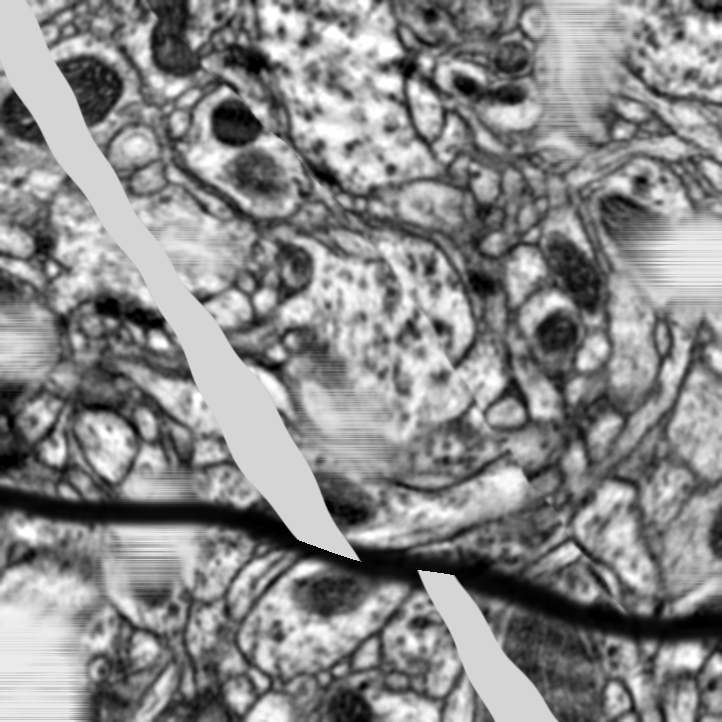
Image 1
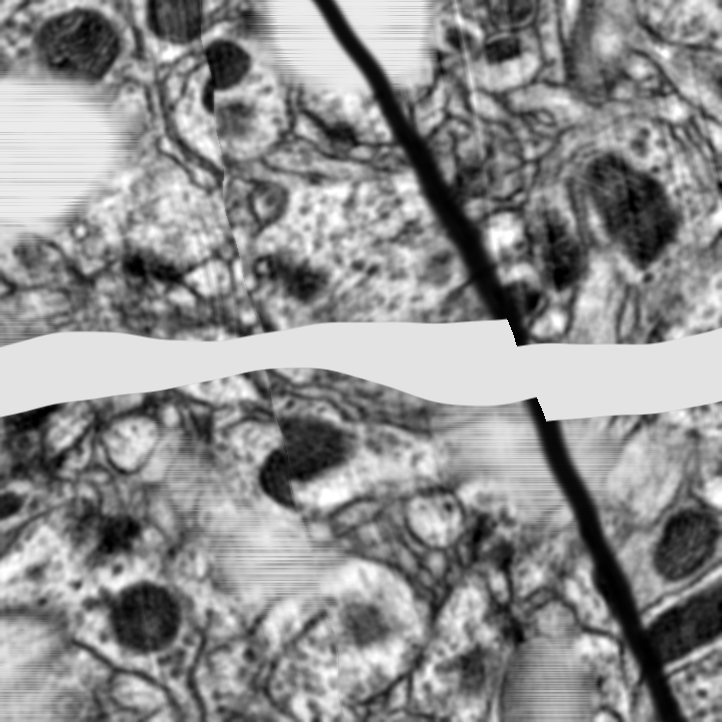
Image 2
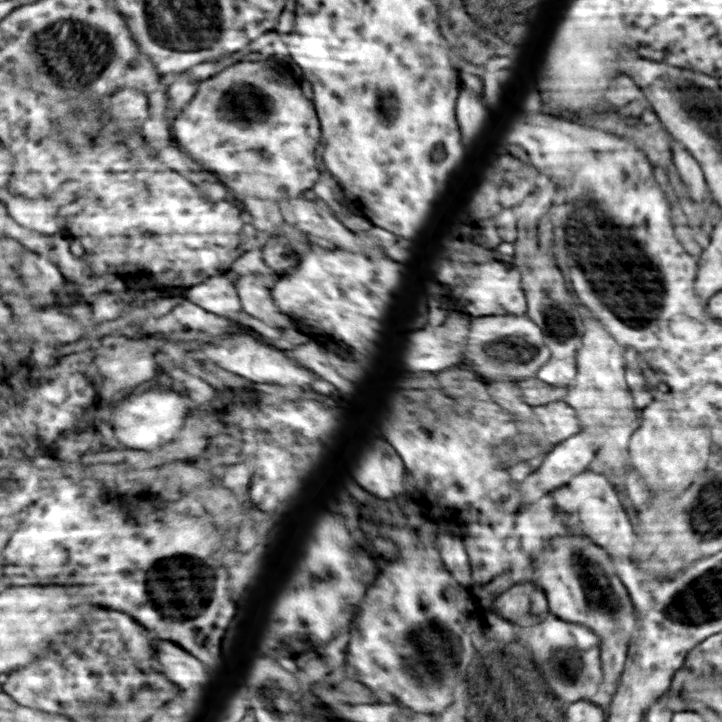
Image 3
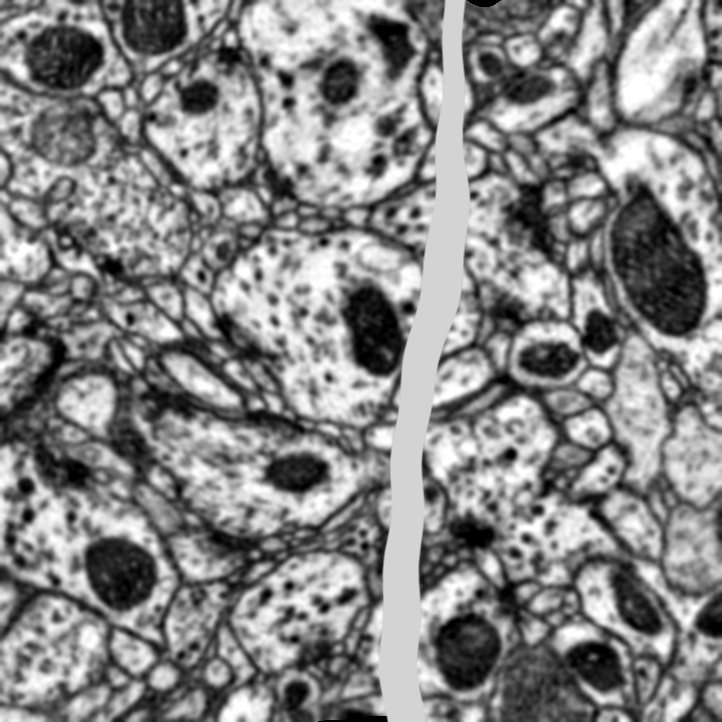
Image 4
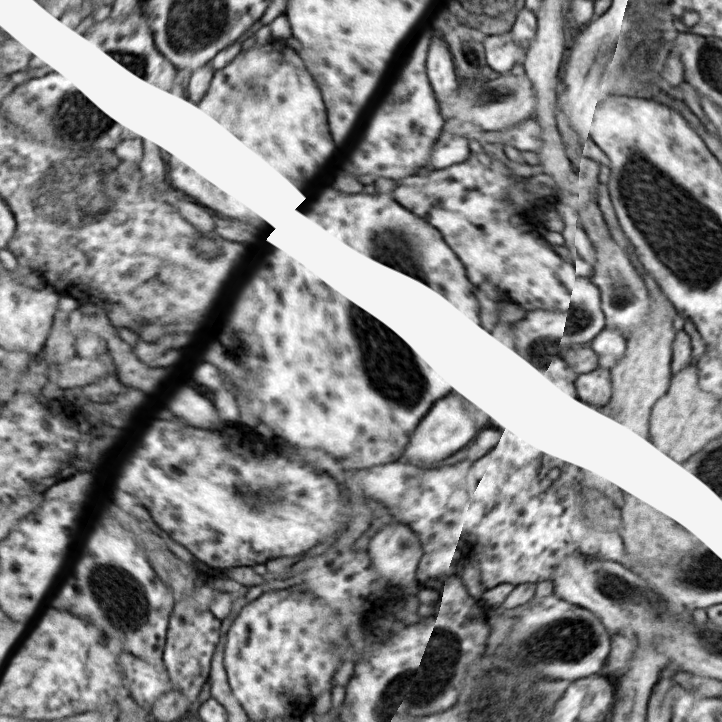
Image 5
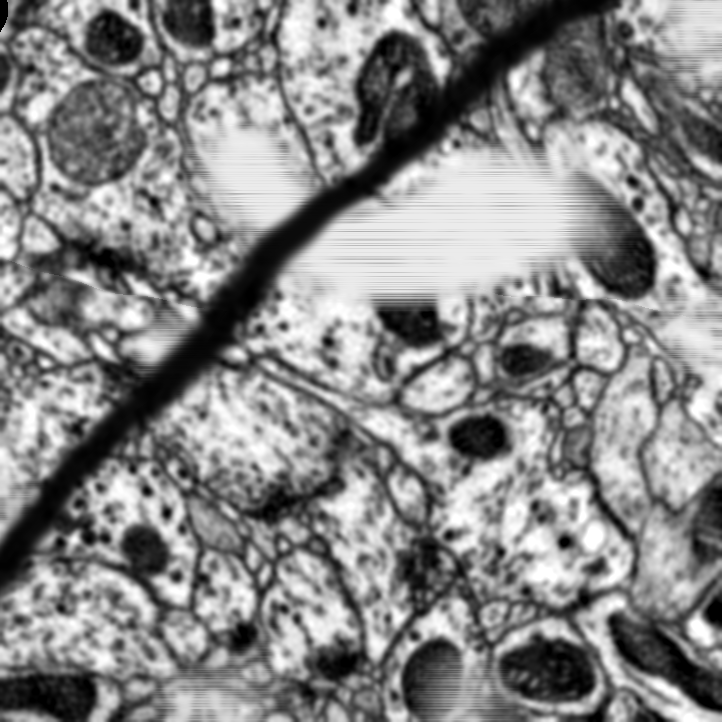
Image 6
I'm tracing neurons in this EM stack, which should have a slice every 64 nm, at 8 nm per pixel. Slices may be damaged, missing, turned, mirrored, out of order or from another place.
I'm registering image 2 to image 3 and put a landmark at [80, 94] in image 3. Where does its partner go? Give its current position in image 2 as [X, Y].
[91, 85]

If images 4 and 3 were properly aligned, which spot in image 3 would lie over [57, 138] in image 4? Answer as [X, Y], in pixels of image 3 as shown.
[67, 135]

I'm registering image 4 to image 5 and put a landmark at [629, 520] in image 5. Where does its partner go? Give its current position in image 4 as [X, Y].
[670, 538]

